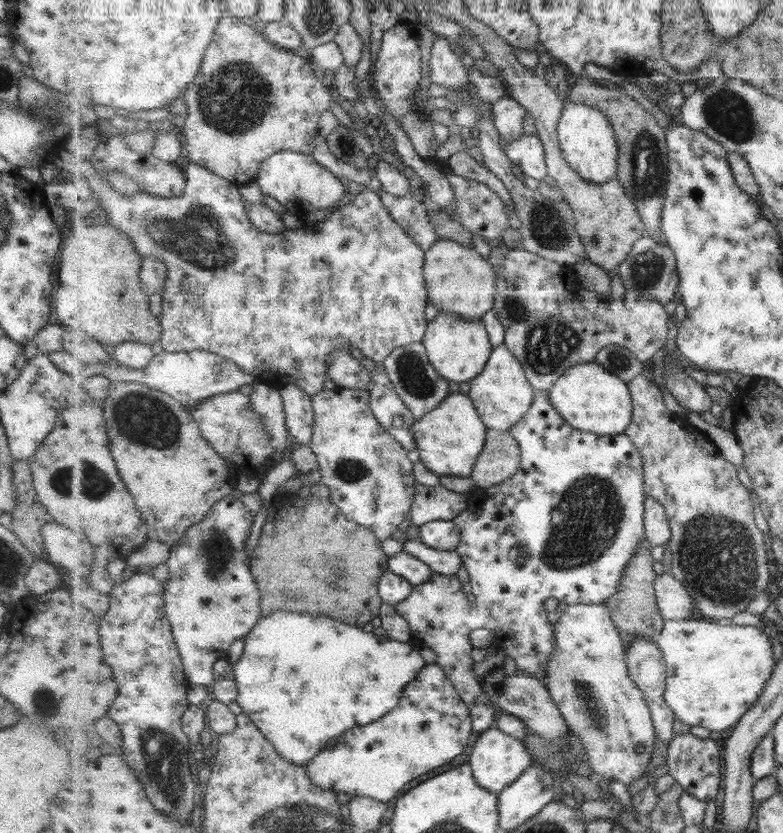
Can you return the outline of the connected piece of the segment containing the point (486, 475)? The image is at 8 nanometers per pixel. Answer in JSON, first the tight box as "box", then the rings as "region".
{"box":[471,429,522,488],"region":[[[488,429],[484,451],[479,455],[478,461],[475,463],[471,477],[476,488],[489,488],[510,480],[515,473],[521,470],[521,465],[522,450],[514,435],[510,431]]]}

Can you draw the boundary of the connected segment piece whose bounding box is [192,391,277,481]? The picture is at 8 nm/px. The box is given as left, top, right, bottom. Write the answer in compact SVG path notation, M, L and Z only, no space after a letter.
M239 391L219 393L199 403L192 415L199 423L202 435L214 446L220 455L230 463L236 474L246 474L249 478L265 480L268 472L277 464L273 459L276 448L261 415L251 407L249 395Z

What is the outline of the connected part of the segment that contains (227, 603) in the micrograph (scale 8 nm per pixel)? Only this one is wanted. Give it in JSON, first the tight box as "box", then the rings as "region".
{"box":[164,495,261,686],"region":[[[229,495],[222,498],[210,513],[198,524],[187,529],[179,544],[173,545],[170,557],[165,563],[170,578],[164,582],[166,586],[166,617],[171,623],[186,677],[190,683],[209,686],[218,678],[213,674],[213,666],[219,659],[228,658],[231,646],[240,638],[244,638],[254,629],[261,618],[261,594],[257,588],[257,581],[251,570],[251,563],[247,557],[247,540],[251,536],[255,518],[245,507],[245,504]]]}

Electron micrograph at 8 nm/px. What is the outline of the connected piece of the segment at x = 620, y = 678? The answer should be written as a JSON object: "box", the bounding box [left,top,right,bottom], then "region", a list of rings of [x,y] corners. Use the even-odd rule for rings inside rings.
{"box":[544,603,658,789],"region":[[[603,603],[568,605],[554,624],[554,629],[556,645],[544,678],[552,699],[565,717],[570,732],[583,741],[589,755],[589,765],[602,788],[605,789],[609,781],[619,781],[627,788],[633,786],[647,774],[651,766],[658,734],[646,694],[630,677],[626,661],[627,646],[620,630],[615,626],[610,608]],[[642,745],[647,747],[647,752],[642,751]]]}

